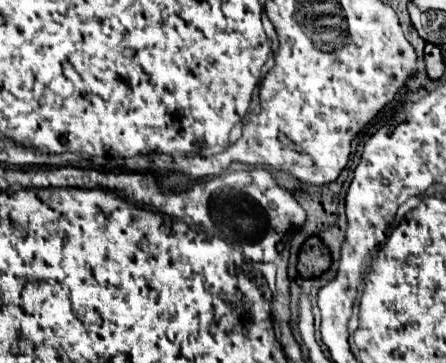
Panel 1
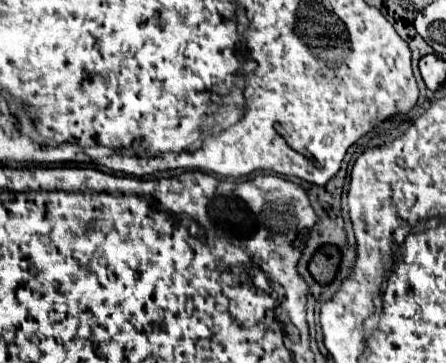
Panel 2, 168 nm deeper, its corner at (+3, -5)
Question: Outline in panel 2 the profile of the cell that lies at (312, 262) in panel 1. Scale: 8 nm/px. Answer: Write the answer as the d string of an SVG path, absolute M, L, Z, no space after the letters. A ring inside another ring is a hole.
M324 245L314 253L308 271L320 285L326 285L334 279L338 265L340 265L340 251L334 245Z

